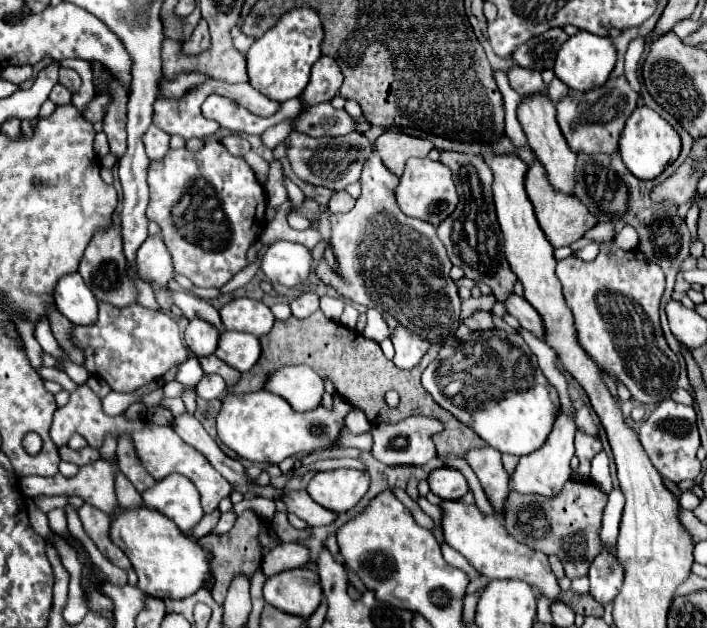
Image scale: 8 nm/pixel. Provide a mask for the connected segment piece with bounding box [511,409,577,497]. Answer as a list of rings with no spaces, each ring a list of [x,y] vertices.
[[[559,409],[553,429],[551,429],[547,441],[543,443],[543,447],[533,451],[531,455],[525,455],[519,459],[519,465],[517,465],[515,473],[511,475],[511,481],[513,481],[511,487],[519,493],[539,493],[545,497],[555,497],[561,491],[561,487],[565,485],[565,481],[571,477],[569,461],[575,455],[575,447],[573,447],[575,431],[577,431],[575,417],[567,415],[567,411]]]

